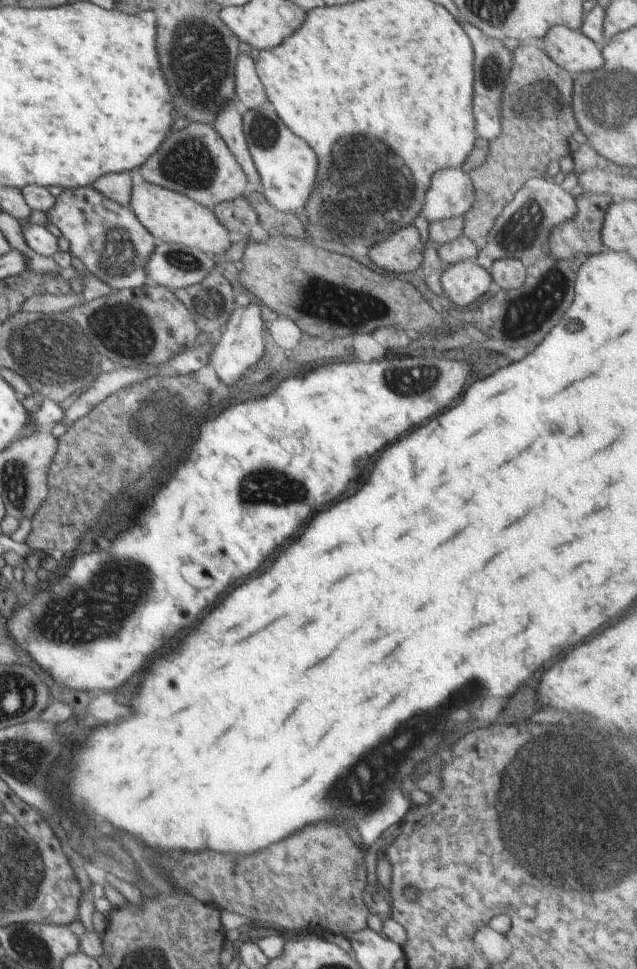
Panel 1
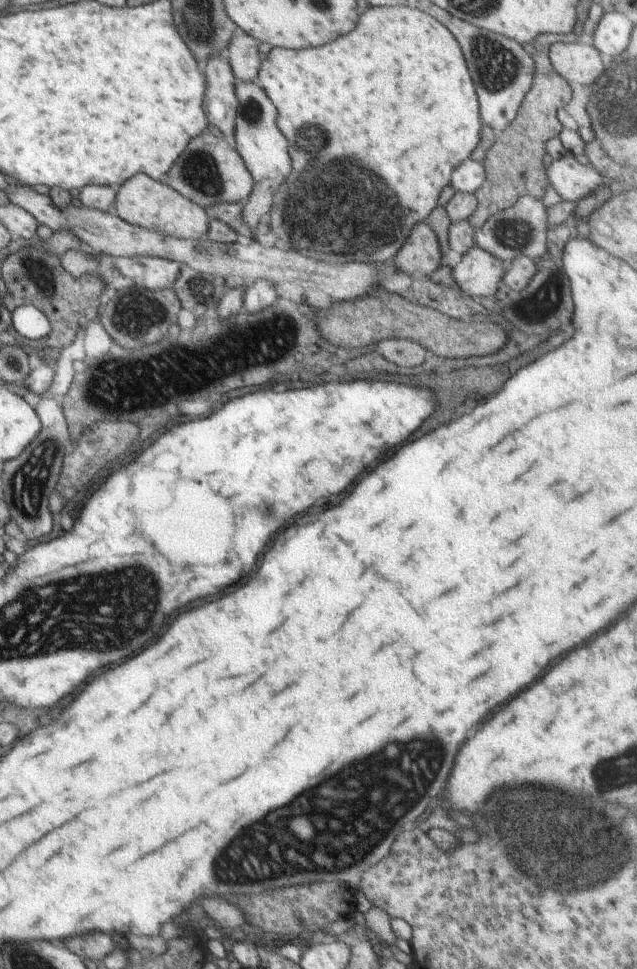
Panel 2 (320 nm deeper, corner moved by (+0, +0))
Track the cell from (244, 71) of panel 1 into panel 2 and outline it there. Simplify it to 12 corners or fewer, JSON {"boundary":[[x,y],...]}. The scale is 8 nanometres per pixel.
{"boundary":[[235,31],[228,58],[236,80],[256,82],[260,42]]}

